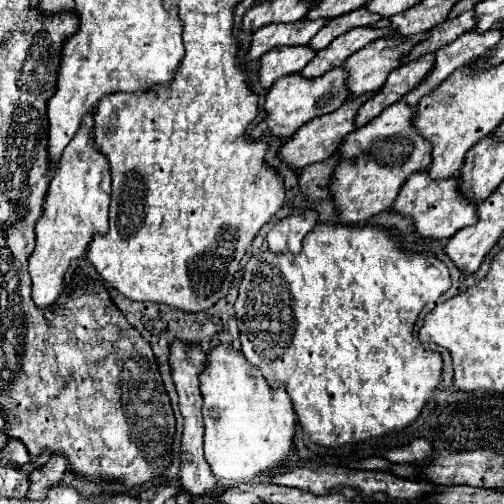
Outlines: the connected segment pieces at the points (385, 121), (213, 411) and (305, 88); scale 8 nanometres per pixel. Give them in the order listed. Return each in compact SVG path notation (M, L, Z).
M398 101L384 109L380 117L352 131L338 149L340 163L334 169L330 191L338 207L340 221L360 223L392 207L402 183L416 171L432 163L432 145L414 129L416 107Z
M218 343L218 347L210 349L206 357L206 367L200 373L200 393L204 397L202 405L202 417L204 417L204 445L206 445L206 461L218 479L242 483L252 481L258 475L266 475L274 471L282 461L290 457L290 451L294 447L294 427L296 427L296 413L294 405L284 389L284 385L278 387L278 391L272 391L266 383L260 369L250 365L240 349L234 349L232 343Z
M336 67L316 79L306 79L300 73L282 77L280 81L276 81L276 85L270 87L266 95L264 109L268 111L268 117L252 131L252 139L264 139L266 135L290 139L302 125L306 125L314 117L336 111L348 99L346 79L348 79L348 73L344 73L342 67Z

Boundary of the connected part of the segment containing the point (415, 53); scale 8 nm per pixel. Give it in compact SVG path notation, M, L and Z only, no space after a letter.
M466 11L466 13L462 13L460 17L448 19L448 21L444 21L442 25L434 27L432 31L428 31L430 37L428 37L426 41L418 43L418 45L410 51L410 55L404 57L402 63L412 61L412 59L416 59L416 57L420 57L420 55L424 55L424 53L428 53L428 51L438 51L440 47L444 47L444 45L456 41L462 33L468 33L468 31L472 31L474 27L476 27L476 15L474 15L472 11Z

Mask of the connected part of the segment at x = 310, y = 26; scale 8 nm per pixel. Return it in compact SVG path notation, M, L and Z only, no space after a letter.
M294 21L294 23L272 23L266 27L260 27L254 37L248 51L250 59L260 59L266 51L274 47L284 45L308 45L308 41L326 25L326 21Z

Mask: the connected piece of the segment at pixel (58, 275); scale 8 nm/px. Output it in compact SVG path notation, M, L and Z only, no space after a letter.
M92 111L84 115L80 129L66 145L48 193L44 197L42 217L36 223L36 249L28 257L28 273L32 279L32 299L38 307L50 307L60 299L66 285L66 273L74 257L86 253L86 245L94 233L108 231L108 205L110 205L110 165L108 159L94 145L94 119Z

